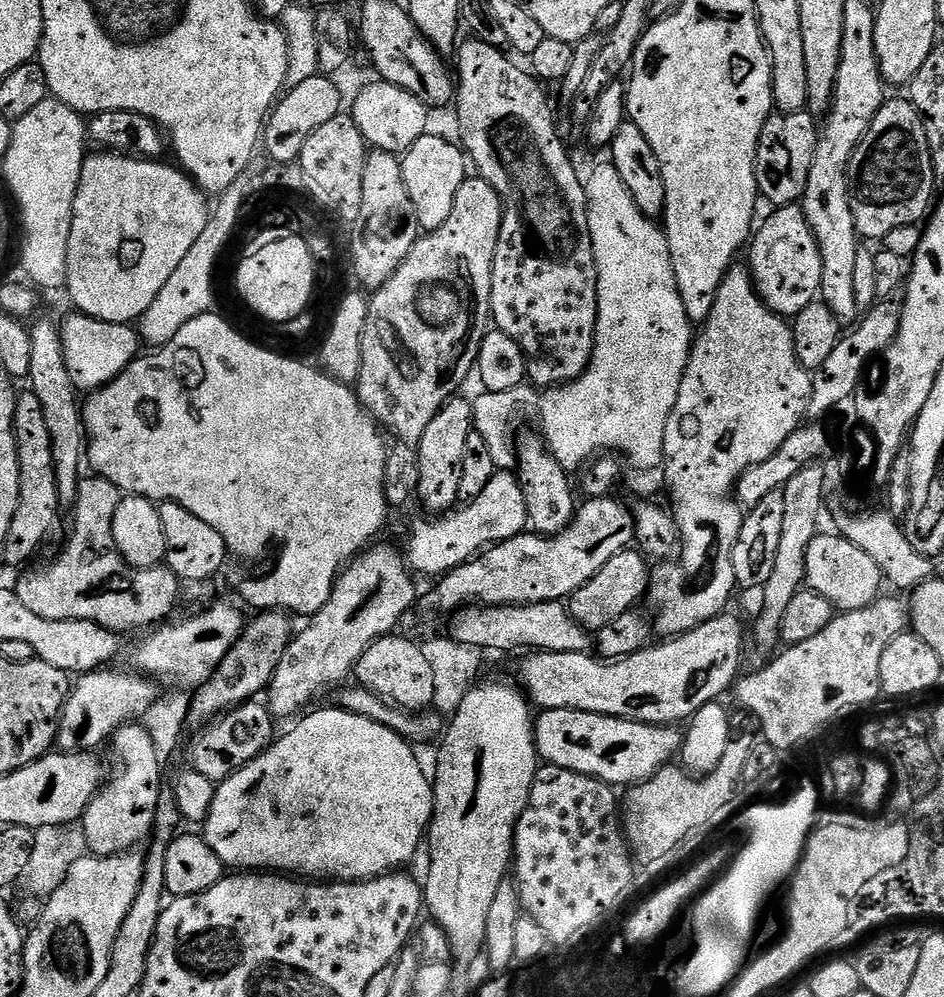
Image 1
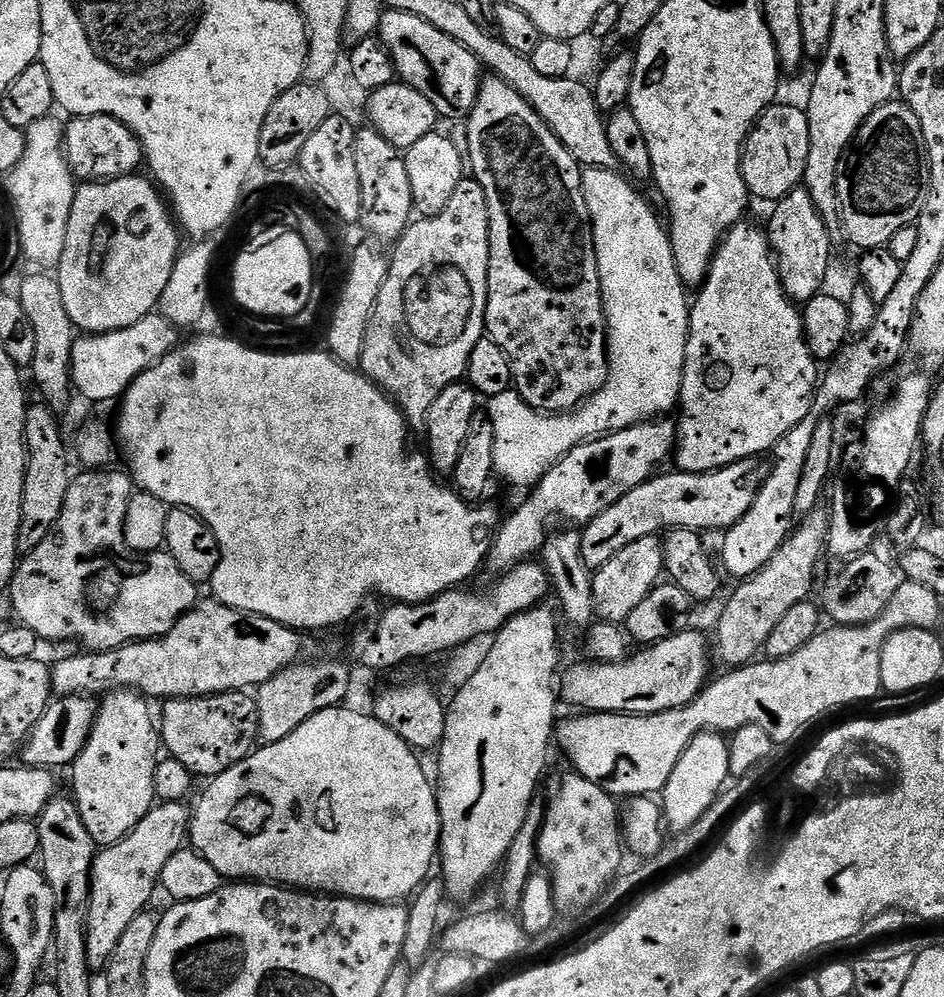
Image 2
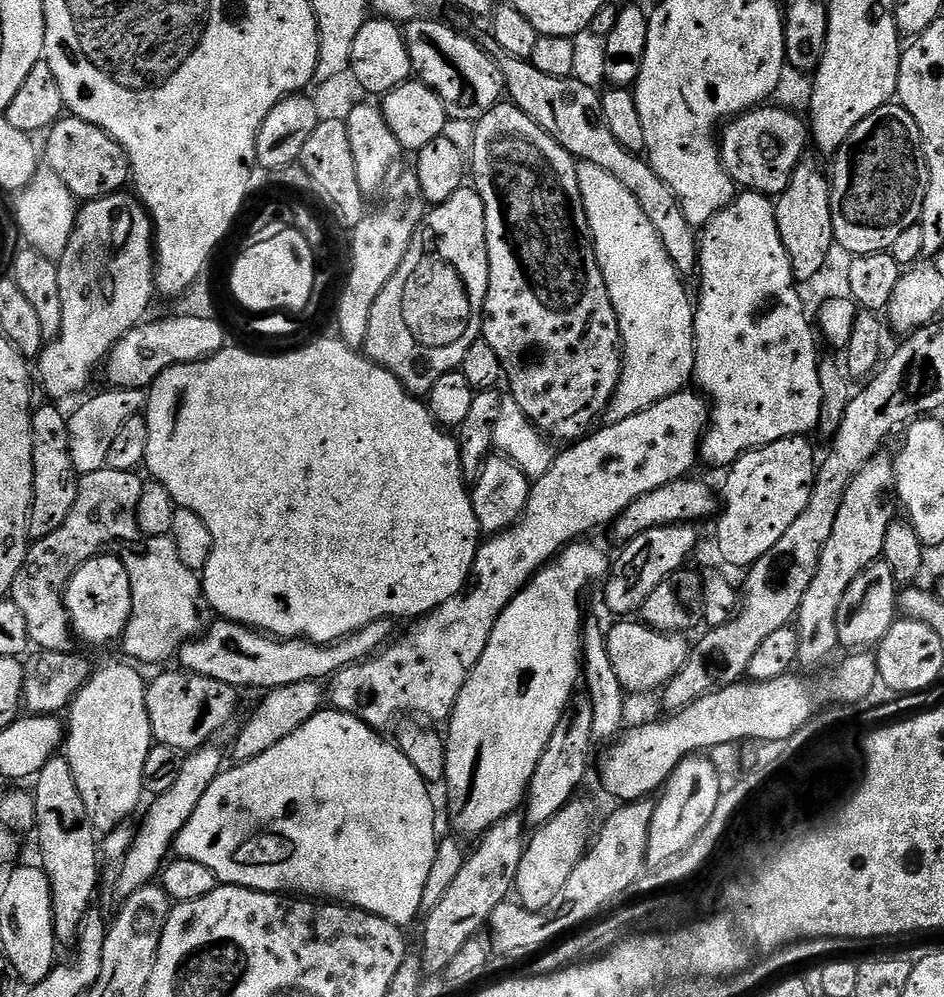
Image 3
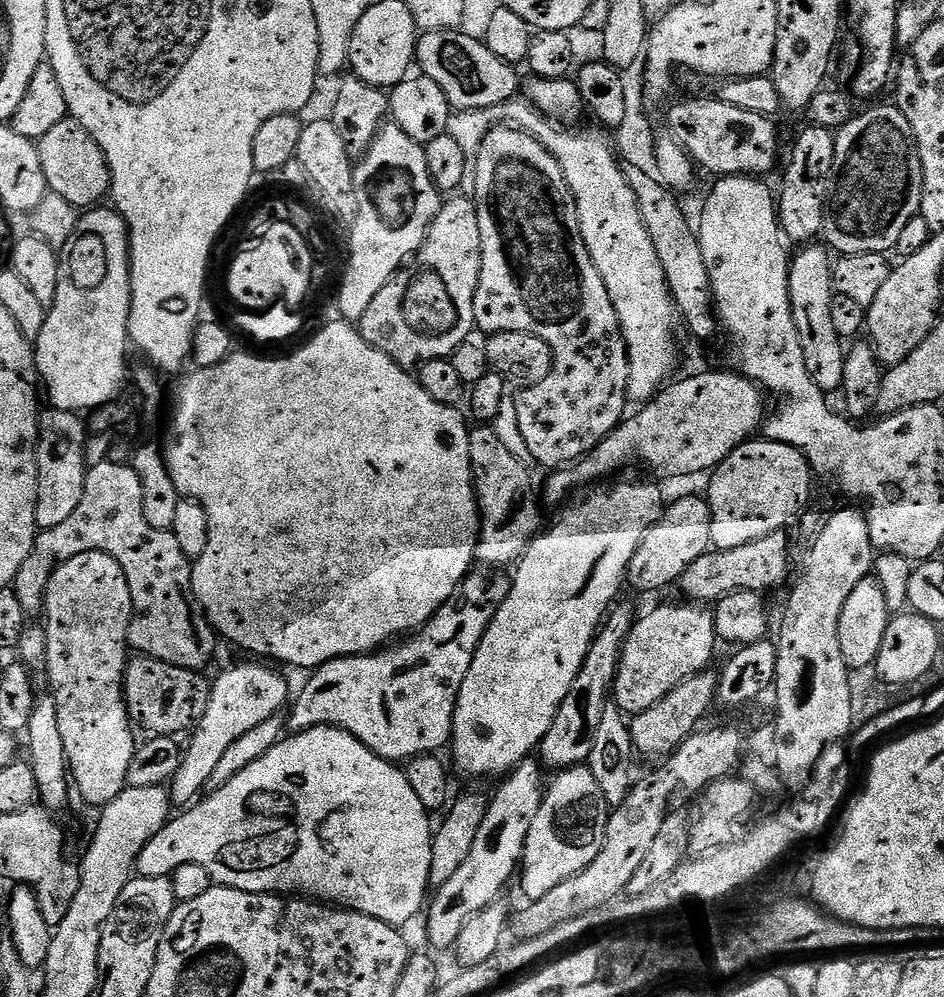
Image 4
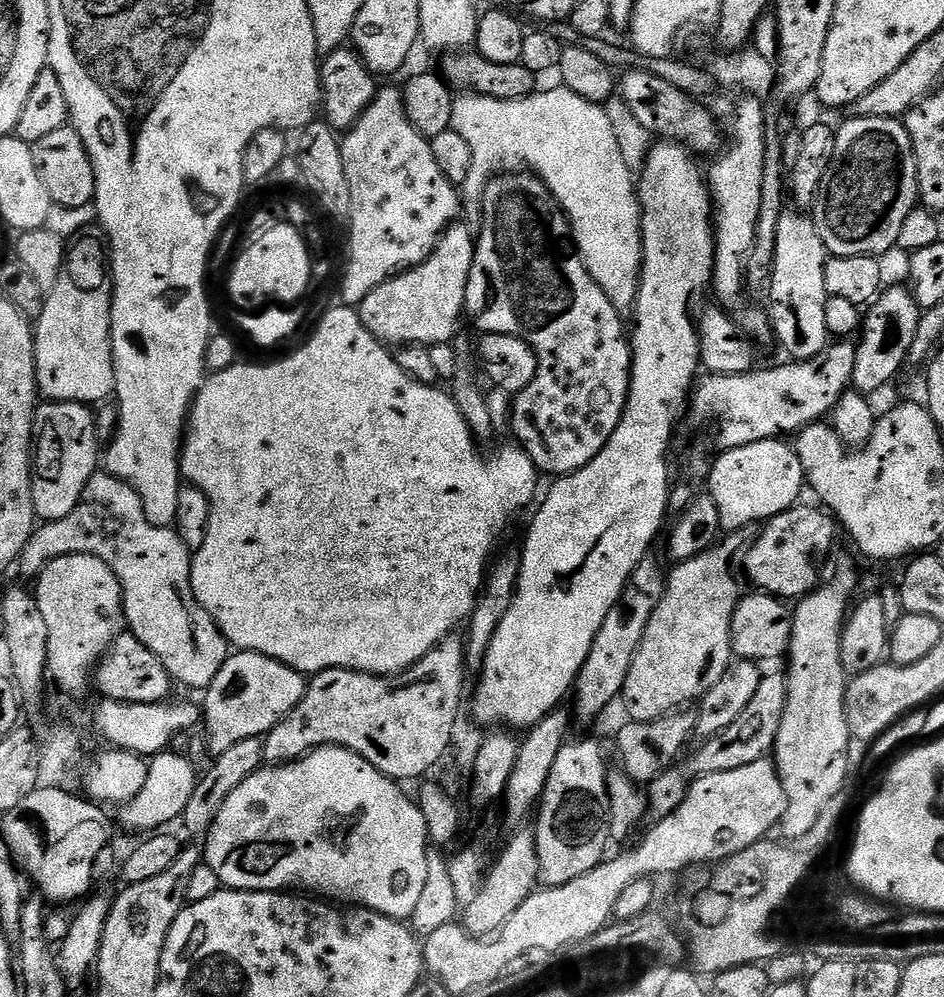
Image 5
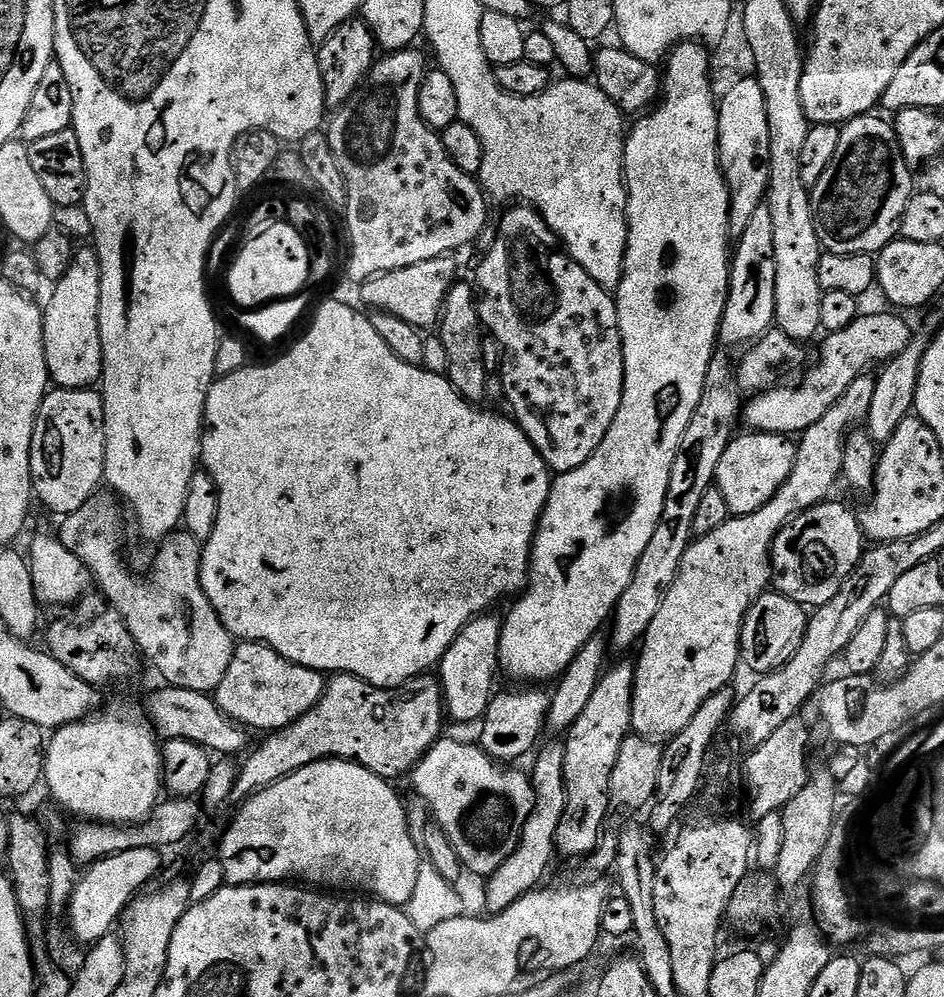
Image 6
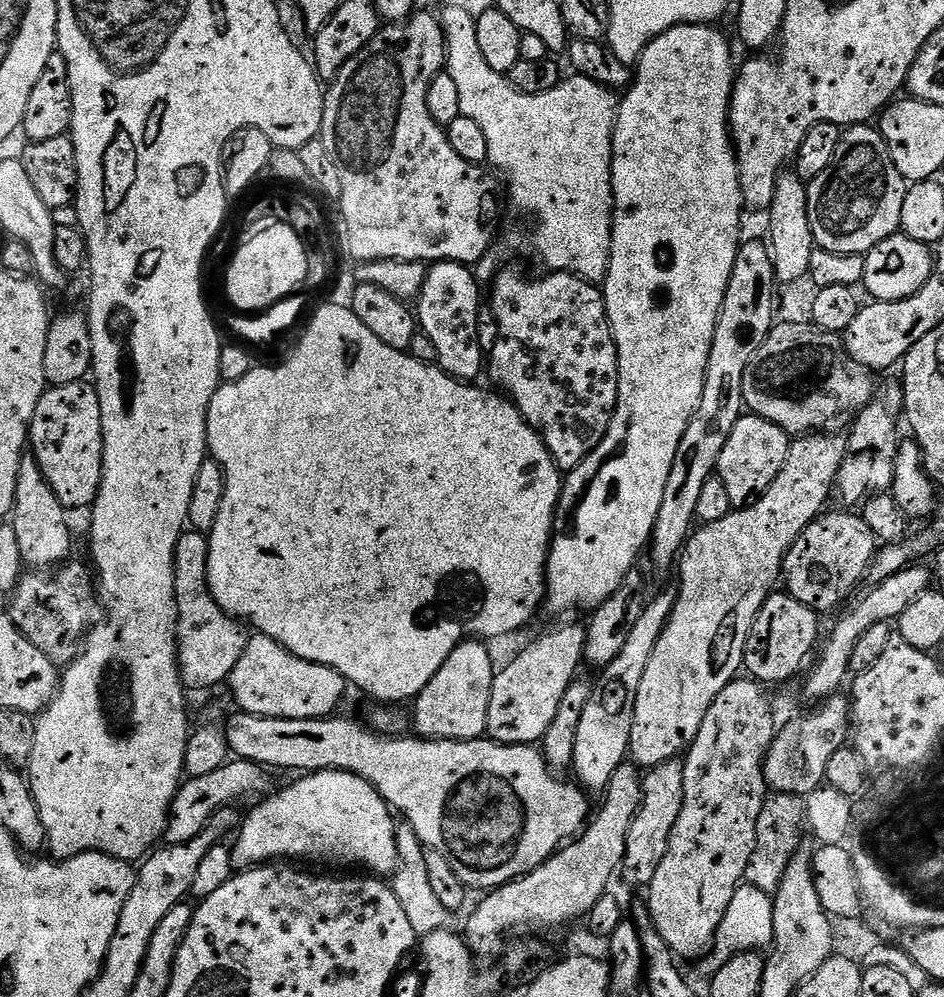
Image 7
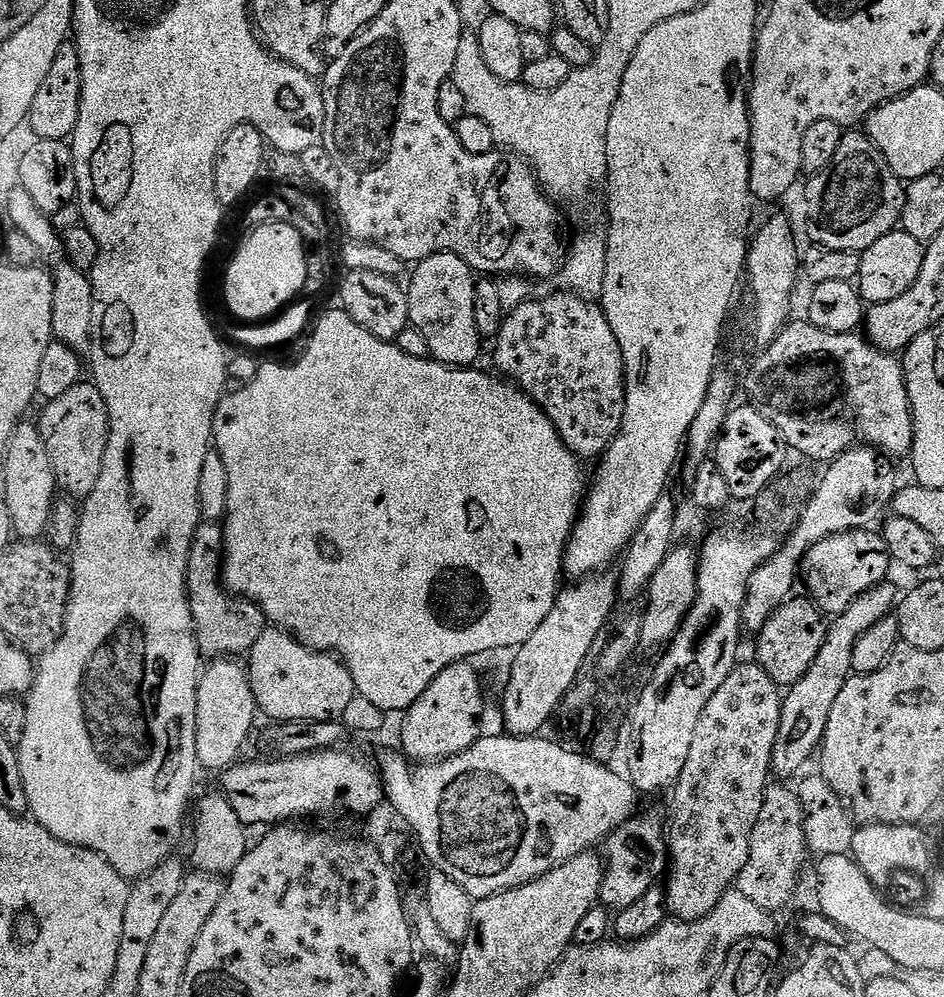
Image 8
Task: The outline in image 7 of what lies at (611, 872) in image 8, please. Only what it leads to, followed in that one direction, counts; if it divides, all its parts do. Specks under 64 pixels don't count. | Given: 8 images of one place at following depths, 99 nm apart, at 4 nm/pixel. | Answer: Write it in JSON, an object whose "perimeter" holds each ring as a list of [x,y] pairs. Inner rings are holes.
{"perimeter":[[[679,759],[667,760],[643,773],[644,797],[634,822],[630,822],[630,834],[626,834],[626,854],[622,865],[622,877],[628,884],[643,889],[654,878],[662,858],[666,858],[666,846],[670,846],[670,834],[678,814],[682,814],[684,793],[684,765]]]}

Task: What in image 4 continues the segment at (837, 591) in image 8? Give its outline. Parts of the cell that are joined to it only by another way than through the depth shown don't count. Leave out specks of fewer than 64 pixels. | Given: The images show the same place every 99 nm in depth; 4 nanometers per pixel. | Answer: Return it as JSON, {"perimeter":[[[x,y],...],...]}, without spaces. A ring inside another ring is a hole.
{"perimeter":[[[787,531],[775,532],[766,538],[758,538],[758,542],[746,542],[746,546],[738,546],[734,550],[709,550],[698,558],[680,575],[678,588],[685,592],[692,602],[719,602],[725,596],[733,596],[736,592],[759,592],[768,594],[788,576],[788,567],[792,564],[792,552],[788,549]]]}

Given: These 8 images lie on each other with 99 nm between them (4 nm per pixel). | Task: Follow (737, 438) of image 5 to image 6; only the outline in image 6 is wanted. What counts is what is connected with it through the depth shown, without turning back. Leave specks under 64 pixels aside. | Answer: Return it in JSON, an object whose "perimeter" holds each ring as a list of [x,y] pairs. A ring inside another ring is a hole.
{"perimeter":[[[887,311],[872,312],[869,316],[861,314],[854,322],[850,322],[850,326],[846,326],[846,330],[827,333],[823,337],[824,345],[820,348],[816,368],[809,367],[803,373],[804,381],[797,388],[777,386],[768,392],[753,395],[749,399],[752,401],[743,405],[743,423],[748,423],[747,427],[754,432],[769,432],[789,438],[814,426],[814,422],[818,422],[822,414],[826,414],[826,410],[830,410],[830,406],[834,406],[834,402],[838,402],[838,398],[846,394],[850,382],[877,366],[887,364],[895,356],[902,354],[902,350],[906,350],[906,346],[912,341],[914,329],[900,317],[903,315]]]}

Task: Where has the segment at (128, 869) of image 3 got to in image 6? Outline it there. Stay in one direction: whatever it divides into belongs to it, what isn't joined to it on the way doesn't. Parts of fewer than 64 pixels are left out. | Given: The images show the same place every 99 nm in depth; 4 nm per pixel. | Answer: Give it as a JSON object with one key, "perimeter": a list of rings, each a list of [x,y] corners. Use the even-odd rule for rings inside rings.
{"perimeter":[[[241,643],[236,649],[222,682],[216,688],[216,705],[245,729],[261,728],[261,733],[277,732],[293,724],[322,698],[326,676],[303,668],[278,654],[268,644]]]}

